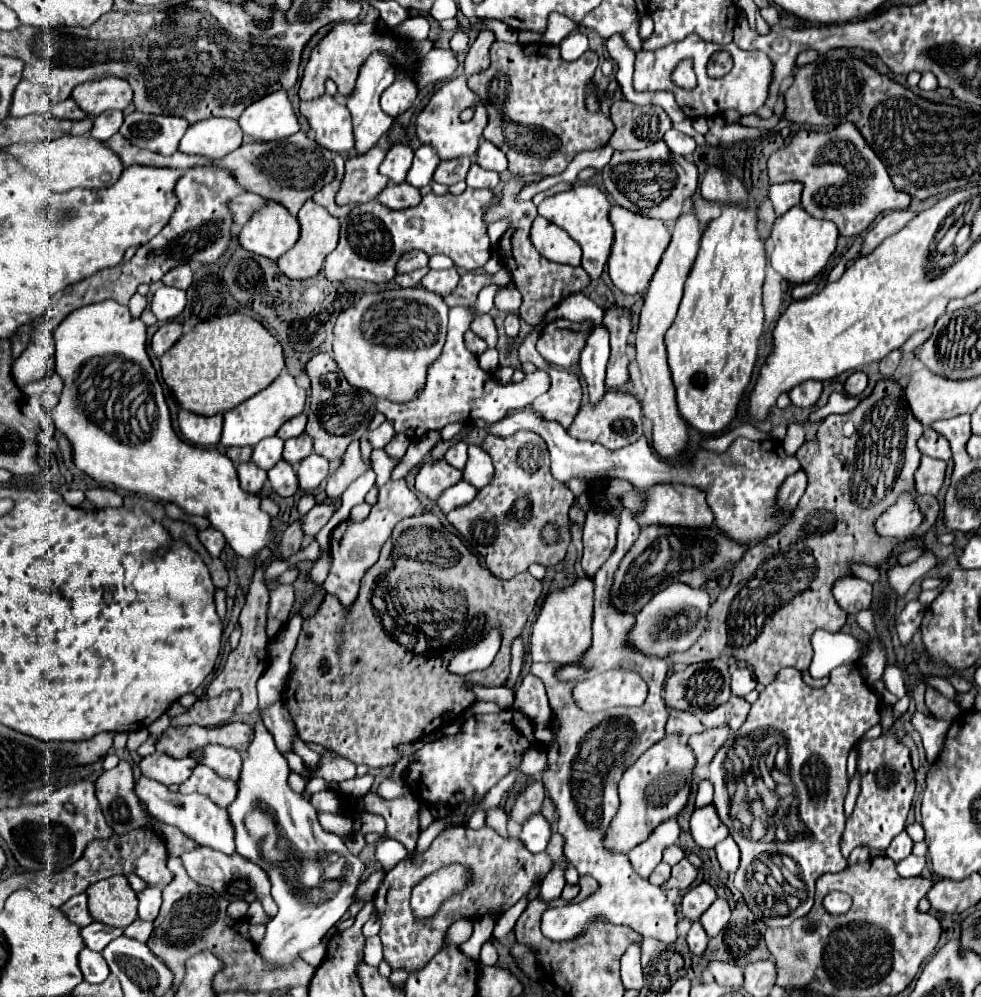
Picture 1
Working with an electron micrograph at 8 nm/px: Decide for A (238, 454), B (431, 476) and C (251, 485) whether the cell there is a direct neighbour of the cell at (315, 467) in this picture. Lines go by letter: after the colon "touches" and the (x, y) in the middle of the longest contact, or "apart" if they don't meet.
A: apart
B: apart
C: apart

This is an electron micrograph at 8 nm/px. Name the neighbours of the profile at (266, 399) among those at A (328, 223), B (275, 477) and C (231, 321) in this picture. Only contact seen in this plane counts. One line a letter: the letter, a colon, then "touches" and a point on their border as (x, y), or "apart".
A: apart
B: apart
C: touches (256, 392)

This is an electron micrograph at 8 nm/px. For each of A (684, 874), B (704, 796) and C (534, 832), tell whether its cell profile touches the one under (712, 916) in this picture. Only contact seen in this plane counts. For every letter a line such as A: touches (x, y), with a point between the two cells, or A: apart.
A: apart
B: apart
C: apart

